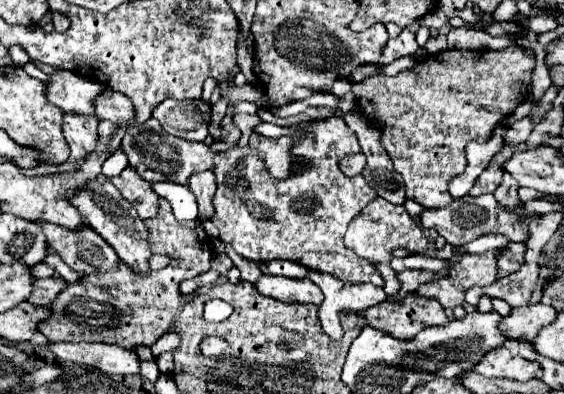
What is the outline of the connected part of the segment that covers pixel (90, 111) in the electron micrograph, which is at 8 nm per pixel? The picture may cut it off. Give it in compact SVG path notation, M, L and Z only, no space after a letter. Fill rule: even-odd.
M74 71L54 73L48 83L48 99L66 113L96 117L96 97L104 93L104 83Z

